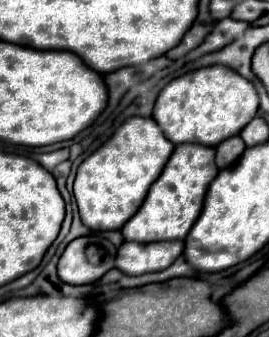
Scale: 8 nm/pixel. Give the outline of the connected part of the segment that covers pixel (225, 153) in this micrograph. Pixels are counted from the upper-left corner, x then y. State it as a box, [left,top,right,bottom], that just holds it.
[215,136,245,170]

